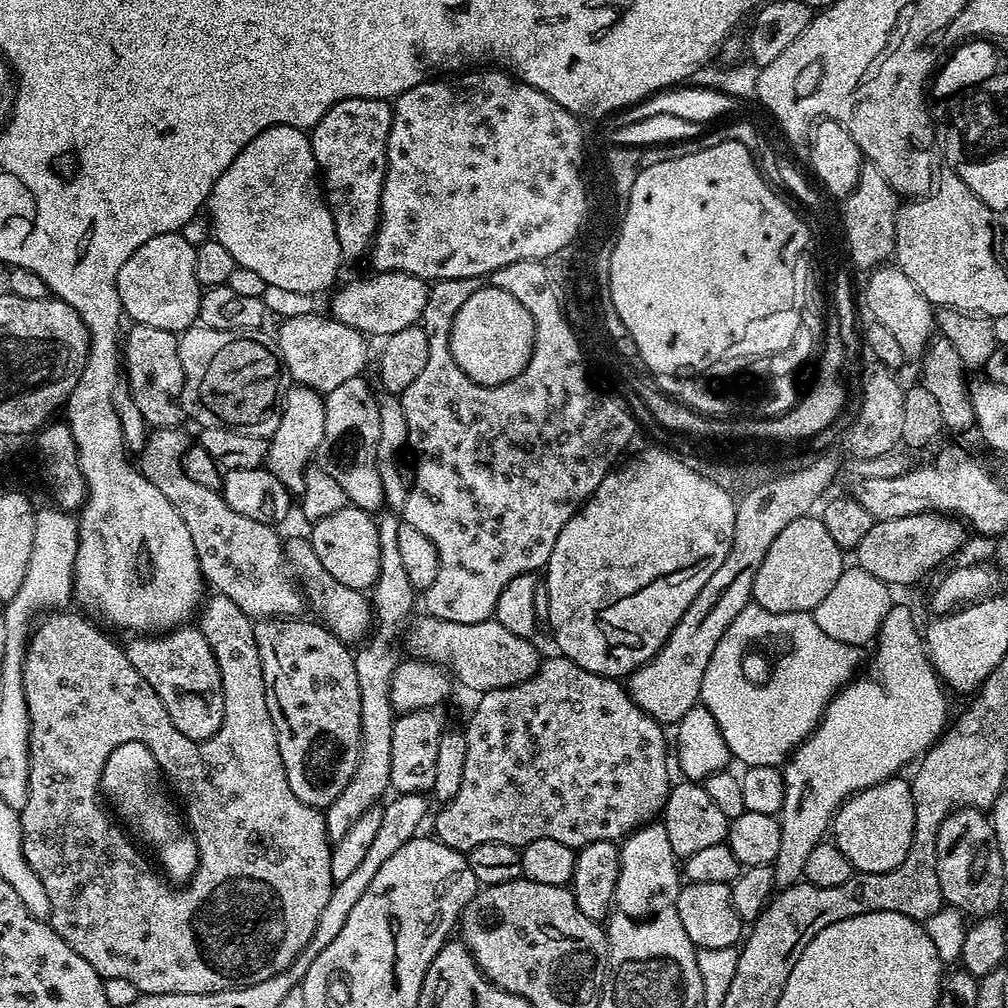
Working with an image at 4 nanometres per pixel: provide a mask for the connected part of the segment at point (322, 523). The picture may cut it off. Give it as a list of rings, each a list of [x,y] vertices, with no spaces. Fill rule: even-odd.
[[[349,506],[334,510],[334,514],[311,525],[310,539],[314,554],[318,554],[318,562],[326,566],[326,574],[330,574],[334,582],[342,582],[342,586],[350,586],[359,592],[375,585],[380,569],[380,543],[376,522],[377,517],[373,513]]]

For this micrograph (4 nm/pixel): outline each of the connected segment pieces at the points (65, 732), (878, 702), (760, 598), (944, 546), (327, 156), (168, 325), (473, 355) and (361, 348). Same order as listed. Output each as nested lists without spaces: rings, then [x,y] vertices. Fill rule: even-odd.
[[[212,594],[212,597],[210,597],[210,596],[211,596],[211,595],[209,595],[209,596],[208,596],[208,597],[207,597],[207,599],[205,599],[205,600],[204,600],[204,601],[203,601],[203,604],[202,604],[202,607],[201,607],[201,608],[200,608],[200,609],[199,609],[199,612],[198,612],[198,627],[199,627],[199,630],[200,630],[200,632],[201,632],[201,634],[202,634],[202,635],[204,635],[204,637],[205,637],[205,638],[206,638],[206,642],[210,642],[210,650],[214,650],[214,658],[215,658],[215,659],[216,659],[216,661],[217,661],[217,662],[218,662],[218,670],[219,670],[219,671],[220,671],[220,673],[221,673],[221,674],[222,674],[222,694],[223,694],[223,695],[224,695],[224,717],[223,717],[223,718],[222,718],[222,726],[221,726],[221,727],[220,727],[220,729],[218,729],[218,731],[217,731],[217,732],[216,732],[216,733],[215,733],[215,734],[213,734],[213,735],[212,735],[212,736],[211,736],[211,737],[210,737],[210,738],[206,738],[206,739],[205,739],[205,740],[191,740],[191,739],[190,739],[190,738],[186,738],[186,734],[182,734],[182,730],[178,730],[178,726],[174,726],[174,722],[170,722],[170,714],[166,714],[166,706],[162,706],[162,698],[158,698],[158,694],[154,694],[154,690],[153,690],[153,689],[152,689],[152,687],[151,687],[151,686],[150,686],[150,682],[146,682],[146,678],[142,678],[142,674],[138,674],[138,670],[134,670],[134,666],[130,666],[130,662],[129,662],[129,661],[128,661],[128,660],[127,660],[127,659],[126,659],[126,658],[125,658],[125,657],[124,657],[124,653],[123,653],[123,651],[122,651],[122,648],[121,648],[121,645],[120,645],[120,644],[119,644],[119,643],[118,643],[118,644],[117,644],[117,645],[116,645],[116,644],[115,644],[115,642],[114,642],[114,641],[112,641],[112,640],[111,640],[111,638],[110,638],[110,637],[108,637],[108,636],[107,636],[107,634],[108,634],[108,635],[109,635],[109,633],[108,633],[108,632],[107,632],[107,631],[104,631],[104,630],[101,630],[101,629],[100,629],[100,628],[99,628],[99,627],[97,627],[97,625],[96,625],[96,624],[95,624],[95,623],[93,623],[93,621],[92,621],[92,620],[91,620],[91,619],[88,619],[88,618],[87,618],[87,617],[86,617],[86,616],[85,616],[85,615],[82,615],[82,614],[81,614],[81,613],[80,613],[80,612],[79,612],[79,611],[76,611],[76,612],[77,612],[77,613],[76,613],[76,612],[72,612],[72,611],[73,611],[73,610],[52,610],[52,611],[49,611],[49,612],[48,612],[48,613],[47,613],[47,615],[45,615],[45,616],[44,616],[44,617],[43,617],[43,619],[41,619],[41,620],[40,620],[40,621],[39,621],[39,623],[37,623],[37,624],[36,624],[36,625],[35,625],[35,627],[33,627],[33,628],[32,628],[32,629],[31,629],[31,632],[30,632],[30,635],[29,635],[29,637],[28,637],[28,639],[27,639],[27,641],[26,641],[26,647],[25,647],[25,649],[24,649],[24,654],[23,654],[23,657],[24,657],[24,665],[23,665],[23,666],[22,666],[22,686],[23,686],[23,687],[24,687],[24,693],[25,693],[25,694],[26,694],[26,706],[27,706],[27,707],[28,707],[28,717],[29,717],[29,718],[30,718],[30,742],[29,742],[29,743],[28,743],[28,757],[29,757],[29,758],[30,758],[30,774],[29,774],[29,775],[28,775],[28,797],[27,797],[27,798],[26,798],[26,806],[25,806],[25,807],[24,807],[24,808],[23,808],[23,809],[22,809],[22,810],[21,810],[21,811],[20,811],[20,812],[19,812],[19,813],[20,813],[20,825],[21,825],[21,826],[22,826],[22,854],[24,854],[24,855],[25,855],[25,856],[26,856],[26,862],[30,862],[30,870],[34,870],[34,874],[38,874],[38,878],[39,878],[39,879],[40,879],[40,881],[41,881],[41,882],[42,882],[42,886],[46,886],[46,895],[47,895],[47,896],[48,896],[48,897],[50,897],[50,914],[49,914],[49,915],[48,915],[48,920],[49,920],[49,921],[50,921],[50,923],[51,923],[51,926],[52,926],[52,928],[53,928],[53,930],[54,930],[54,931],[56,931],[56,932],[57,932],[57,934],[58,934],[58,935],[59,935],[59,936],[60,936],[60,937],[61,937],[61,938],[63,938],[63,940],[64,940],[64,941],[65,941],[65,942],[66,942],[66,946],[70,946],[70,950],[74,950],[74,954],[82,954],[82,958],[86,958],[86,962],[90,962],[90,966],[94,966],[94,970],[95,970],[95,971],[96,971],[96,972],[97,972],[97,973],[98,973],[98,974],[99,974],[99,975],[100,975],[100,976],[101,976],[101,978],[103,978],[103,979],[104,979],[104,980],[105,980],[105,981],[108,981],[108,982],[111,982],[111,980],[116,980],[116,979],[120,979],[120,980],[125,980],[125,982],[126,982],[126,983],[128,983],[128,984],[133,984],[133,986],[134,986],[134,987],[136,987],[136,988],[137,988],[137,989],[136,989],[136,990],[135,990],[135,991],[136,991],[136,992],[137,992],[137,993],[140,993],[140,994],[143,994],[143,995],[146,995],[146,996],[149,996],[149,995],[150,995],[150,994],[210,994],[210,993],[211,993],[211,992],[217,992],[217,991],[218,991],[218,990],[230,990],[230,989],[231,989],[231,988],[245,988],[245,987],[246,987],[246,986],[250,986],[250,985],[251,985],[251,984],[253,984],[253,983],[254,983],[254,982],[262,982],[262,981],[263,981],[263,980],[265,980],[265,979],[266,979],[266,978],[270,978],[270,977],[271,977],[271,976],[273,976],[273,975],[274,975],[274,974],[278,974],[278,973],[279,973],[279,972],[281,972],[281,971],[282,971],[282,970],[286,970],[286,969],[287,969],[287,968],[288,968],[288,967],[289,967],[289,966],[290,966],[290,962],[294,962],[294,958],[298,958],[298,954],[299,954],[299,953],[300,953],[300,951],[301,951],[301,950],[302,950],[302,946],[306,946],[306,942],[310,942],[310,938],[311,938],[311,937],[312,937],[312,934],[313,934],[313,932],[314,932],[314,926],[316,926],[316,925],[317,925],[317,924],[318,924],[318,914],[322,914],[322,909],[323,909],[323,908],[324,908],[324,907],[326,907],[326,902],[330,902],[330,894],[331,894],[331,893],[332,893],[332,890],[333,890],[333,887],[334,887],[334,881],[333,881],[333,879],[332,879],[332,875],[331,875],[331,874],[330,874],[330,858],[331,858],[331,857],[332,857],[332,844],[331,844],[331,843],[330,843],[330,841],[329,841],[329,839],[328,839],[328,831],[327,831],[327,830],[326,830],[326,822],[325,822],[325,821],[324,821],[324,814],[323,814],[323,811],[321,811],[321,809],[318,809],[318,808],[309,808],[309,806],[308,806],[308,804],[307,804],[307,803],[306,803],[306,802],[302,802],[302,801],[301,801],[301,800],[300,800],[300,799],[299,799],[299,798],[298,798],[298,794],[294,794],[294,790],[290,790],[290,782],[289,782],[289,781],[288,781],[288,779],[287,779],[287,778],[286,778],[286,770],[285,770],[285,769],[284,769],[284,767],[283,767],[283,766],[282,766],[282,754],[281,754],[281,753],[280,753],[280,751],[279,751],[279,750],[278,750],[278,734],[277,734],[277,733],[276,733],[276,731],[275,731],[275,730],[274,730],[274,722],[270,722],[270,710],[269,710],[269,709],[268,709],[268,707],[267,707],[267,706],[266,706],[266,686],[265,686],[265,685],[264,685],[264,679],[263,679],[263,678],[262,678],[262,658],[258,658],[258,646],[257,646],[257,645],[256,645],[256,643],[255,643],[255,642],[254,642],[254,630],[253,630],[253,629],[252,629],[252,626],[253,626],[253,623],[254,623],[254,620],[253,620],[253,617],[251,617],[251,616],[247,616],[247,614],[246,614],[246,613],[244,613],[244,612],[243,612],[243,611],[242,611],[242,610],[238,610],[238,606],[234,606],[234,602],[230,602],[230,598],[226,598],[226,597],[225,597],[225,596],[222,596],[222,595],[219,595],[219,594]],[[128,740],[137,740],[137,741],[138,741],[138,742],[142,742],[142,743],[143,743],[143,744],[144,744],[144,745],[146,745],[146,747],[147,747],[147,748],[148,748],[148,749],[149,749],[149,750],[150,750],[150,754],[154,754],[154,758],[155,758],[155,759],[156,759],[156,761],[157,761],[157,762],[158,762],[158,766],[159,766],[159,767],[160,767],[160,770],[161,770],[161,773],[164,773],[164,774],[166,774],[166,776],[167,776],[167,779],[168,779],[168,780],[169,780],[169,781],[170,781],[170,784],[171,784],[171,787],[172,787],[172,788],[173,788],[173,789],[175,789],[175,788],[174,788],[174,787],[176,787],[176,788],[177,788],[177,790],[178,790],[178,791],[180,791],[180,796],[181,796],[181,798],[182,798],[182,799],[184,799],[184,800],[185,800],[185,802],[186,802],[186,803],[188,803],[188,812],[187,812],[187,808],[186,808],[186,823],[187,823],[187,825],[188,825],[188,827],[189,827],[189,829],[190,829],[190,831],[191,831],[191,834],[192,834],[192,837],[194,837],[194,838],[195,838],[195,840],[196,840],[196,845],[197,845],[197,846],[198,846],[198,850],[199,850],[199,851],[200,851],[200,861],[199,861],[199,862],[198,862],[198,864],[197,864],[197,866],[196,866],[196,872],[195,872],[195,873],[193,873],[193,875],[192,875],[192,876],[189,876],[189,877],[188,877],[188,879],[187,879],[187,881],[186,881],[186,883],[185,883],[185,884],[184,884],[184,885],[183,885],[183,888],[184,888],[184,887],[185,887],[185,888],[184,888],[184,892],[185,892],[185,894],[186,894],[186,895],[188,895],[188,896],[176,896],[176,892],[175,892],[175,890],[174,890],[174,889],[172,889],[172,888],[175,888],[175,887],[173,887],[173,885],[172,885],[172,884],[171,884],[171,883],[169,883],[169,881],[168,881],[168,880],[167,880],[167,879],[165,879],[165,877],[164,877],[164,876],[163,876],[163,875],[161,875],[161,873],[160,873],[160,872],[159,872],[159,871],[156,871],[156,872],[157,872],[157,873],[156,873],[156,872],[152,872],[152,868],[153,868],[153,869],[154,869],[154,864],[153,864],[153,861],[152,861],[152,860],[151,860],[151,859],[149,859],[149,857],[148,857],[148,856],[147,856],[147,855],[145,855],[145,853],[144,853],[144,852],[143,852],[143,851],[141,851],[141,849],[140,849],[140,848],[139,848],[139,847],[137,847],[137,845],[136,845],[136,844],[135,844],[135,843],[133,843],[133,841],[132,841],[132,840],[131,840],[131,839],[130,839],[130,836],[129,836],[129,833],[128,833],[128,832],[127,832],[127,831],[125,831],[125,829],[124,829],[124,828],[123,828],[123,827],[121,827],[121,825],[120,825],[120,824],[119,824],[119,823],[117,823],[117,821],[116,821],[116,820],[115,820],[115,819],[113,819],[113,817],[112,817],[112,816],[111,816],[111,815],[110,815],[110,812],[109,812],[109,809],[108,809],[108,808],[107,808],[107,807],[105,807],[105,805],[104,805],[104,804],[103,804],[103,803],[102,803],[102,796],[101,796],[101,793],[100,793],[100,775],[101,775],[101,774],[102,774],[102,770],[103,770],[103,769],[104,769],[104,766],[105,766],[105,764],[106,764],[106,758],[110,758],[110,754],[111,754],[111,753],[112,753],[112,752],[113,752],[113,751],[114,751],[114,750],[118,750],[118,746],[122,746],[122,745],[123,745],[123,744],[124,744],[124,743],[126,743],[126,741],[128,741]]]
[[[900,602],[900,616],[888,616],[888,620],[882,622],[880,633],[874,641],[875,647],[871,649],[872,661],[868,664],[868,673],[864,677],[861,675],[853,679],[847,685],[848,704],[839,704],[839,702],[829,704],[820,723],[804,739],[804,743],[792,753],[796,757],[796,765],[790,766],[787,763],[783,765],[785,798],[782,816],[785,821],[786,819],[804,820],[804,840],[785,838],[782,842],[774,861],[777,885],[795,884],[803,877],[806,857],[810,855],[810,850],[814,850],[816,844],[825,839],[832,817],[848,797],[883,780],[899,777],[903,773],[900,771],[908,763],[911,765],[919,761],[949,727],[949,693],[946,691],[944,681],[936,673],[936,667],[932,665],[927,647],[924,647],[921,629],[912,628],[913,618],[913,609],[908,607],[902,612],[902,602]]]
[[[809,514],[790,522],[778,538],[774,538],[758,574],[754,574],[752,598],[754,603],[771,612],[811,612],[814,602],[822,602],[826,594],[838,582],[846,567],[845,549],[834,542],[834,537],[826,531],[823,519]],[[806,560],[810,560],[810,570],[806,570]]]
[[[923,512],[906,518],[875,521],[854,550],[857,565],[889,586],[918,581],[950,557],[964,542],[965,525],[945,513]]]
[[[346,98],[339,100],[319,122],[310,129],[312,153],[316,159],[318,175],[322,181],[322,191],[327,199],[328,208],[334,218],[334,234],[338,234],[338,246],[345,261],[360,260],[369,255],[372,241],[376,239],[376,227],[380,224],[380,203],[384,175],[388,169],[386,146],[390,138],[392,104],[374,98]]]
[[[179,232],[158,234],[150,242],[138,246],[134,254],[118,270],[118,298],[125,317],[132,324],[158,326],[158,330],[170,330],[177,334],[185,332],[197,323],[200,314],[198,278],[194,278],[194,245],[186,242]]]
[[[483,285],[459,307],[448,341],[455,362],[471,381],[487,388],[505,384],[517,377],[532,357],[536,341],[532,311],[508,291]]]
[[[328,314],[292,316],[281,322],[280,329],[274,332],[274,339],[284,362],[285,373],[295,383],[321,394],[342,386],[342,382],[347,382],[349,378],[361,375],[368,364],[369,341],[364,333],[332,319]]]

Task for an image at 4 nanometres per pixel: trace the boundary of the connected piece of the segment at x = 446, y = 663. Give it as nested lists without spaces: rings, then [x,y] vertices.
[[[418,616],[407,629],[407,655],[439,664],[475,694],[521,684],[540,669],[542,653],[532,645],[533,641],[526,636],[510,634],[510,630],[495,618],[482,622],[446,622],[437,616]]]

